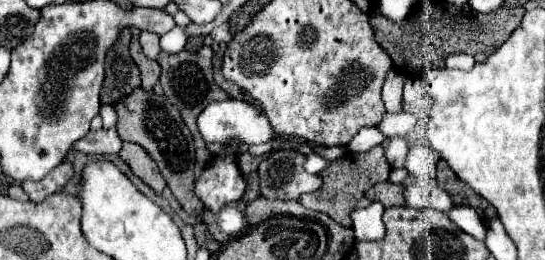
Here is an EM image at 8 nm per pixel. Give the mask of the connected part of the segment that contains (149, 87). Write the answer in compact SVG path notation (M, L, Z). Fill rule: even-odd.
M137 39L131 41L131 59L135 61L135 65L137 65L139 71L141 71L141 81L143 81L141 87L143 87L145 91L153 91L153 87L155 87L155 83L157 83L157 79L159 79L161 67L159 67L159 63L155 63L153 59L149 59L149 57L143 55L141 45L139 45Z

